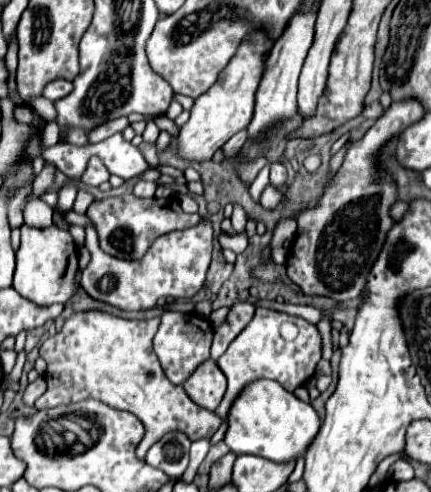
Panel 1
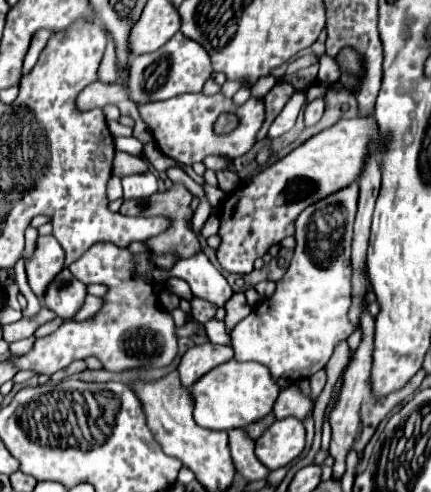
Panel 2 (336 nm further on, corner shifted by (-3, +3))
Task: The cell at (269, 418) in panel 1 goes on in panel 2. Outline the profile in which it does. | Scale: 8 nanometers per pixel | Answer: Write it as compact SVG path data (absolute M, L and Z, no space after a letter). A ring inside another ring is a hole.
M232 359L206 373L192 385L194 397L194 419L198 425L214 431L230 431L248 427L274 411L276 399L280 395L278 381L270 375L268 367L260 363L238 363Z

